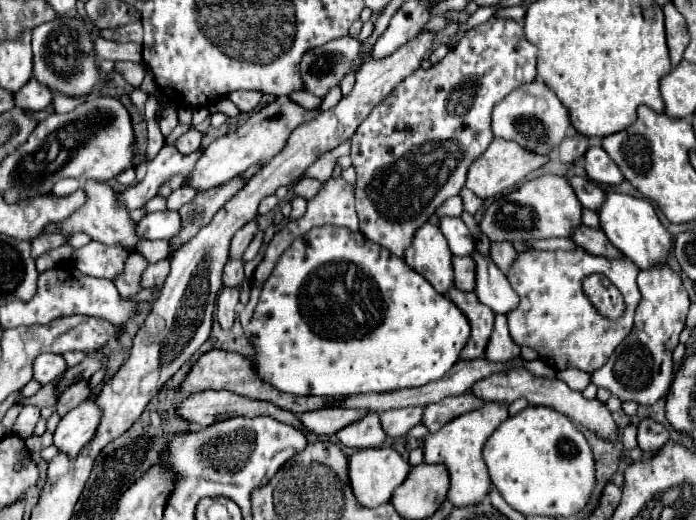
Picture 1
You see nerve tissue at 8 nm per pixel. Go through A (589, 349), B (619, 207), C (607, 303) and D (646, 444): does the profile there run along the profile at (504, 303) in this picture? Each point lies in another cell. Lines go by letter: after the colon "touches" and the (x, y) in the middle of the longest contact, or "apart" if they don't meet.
A: touches (514, 291)
B: apart
C: apart
D: apart

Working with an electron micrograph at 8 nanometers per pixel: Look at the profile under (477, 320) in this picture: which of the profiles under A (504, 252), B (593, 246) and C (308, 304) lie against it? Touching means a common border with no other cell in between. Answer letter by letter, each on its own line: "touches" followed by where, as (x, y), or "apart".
A: apart
B: apart
C: touches (465, 318)

